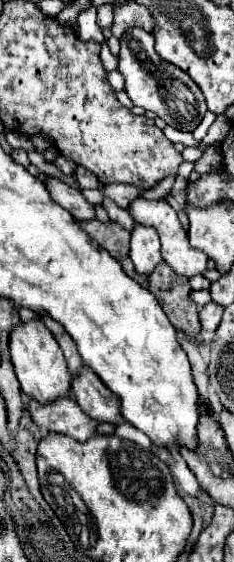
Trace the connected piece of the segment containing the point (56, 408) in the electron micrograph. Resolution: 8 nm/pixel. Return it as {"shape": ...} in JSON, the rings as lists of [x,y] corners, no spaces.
{"shape":[[[29,398],[27,408],[31,412],[33,424],[41,430],[65,434],[79,442],[89,440],[95,434],[95,426],[99,424],[93,418],[89,418],[71,398],[59,398],[53,404],[39,404]]]}

